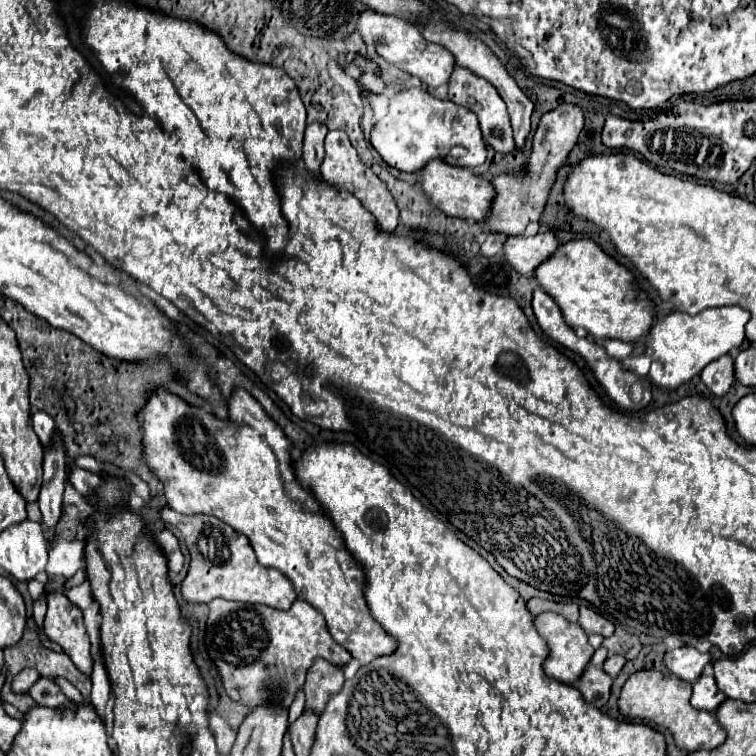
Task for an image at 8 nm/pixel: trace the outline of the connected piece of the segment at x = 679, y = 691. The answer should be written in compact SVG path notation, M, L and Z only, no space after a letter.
M642 669L628 677L622 687L618 707L620 713L628 719L650 723L652 727L664 727L672 733L676 747L686 751L698 749L716 749L726 741L726 731L720 725L714 713L698 711L690 705L690 691L692 685L678 679L676 675L666 675L656 669Z

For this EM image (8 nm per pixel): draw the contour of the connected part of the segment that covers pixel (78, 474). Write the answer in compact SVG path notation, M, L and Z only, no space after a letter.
M72 467L70 469L70 475L68 475L68 483L84 497L92 495L92 489L100 487L104 481L92 473L92 471L86 471L86 469L78 469L78 467Z

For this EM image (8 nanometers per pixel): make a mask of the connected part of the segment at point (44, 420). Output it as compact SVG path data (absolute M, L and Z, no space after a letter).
M44 411L32 413L32 427L34 427L40 443L44 447L50 447L50 443L54 439L54 421L50 419L50 415Z

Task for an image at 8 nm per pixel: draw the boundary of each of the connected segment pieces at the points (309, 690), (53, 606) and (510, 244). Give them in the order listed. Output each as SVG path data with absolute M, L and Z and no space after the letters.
M318 659L306 677L304 711L314 711L320 715L324 711L328 699L332 695L336 695L342 689L342 685L344 685L342 667L334 667L330 663L324 663L322 659Z
M64 593L48 595L44 633L50 641L58 643L66 655L70 655L74 665L84 675L92 675L94 661L90 655L90 639L84 627L82 611L74 603L70 603Z
M538 233L534 237L508 237L504 243L504 255L510 261L510 265L526 275L534 273L536 267L546 261L554 251L558 249L558 241L554 233Z

